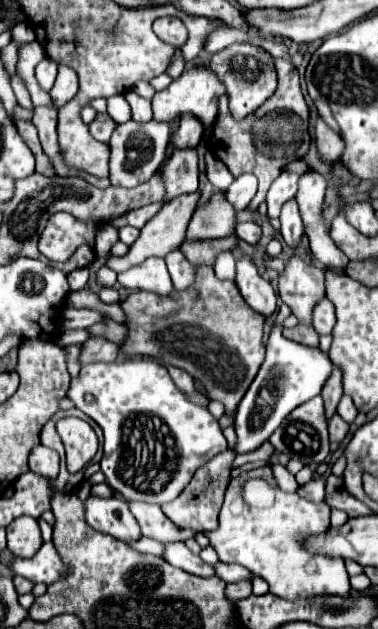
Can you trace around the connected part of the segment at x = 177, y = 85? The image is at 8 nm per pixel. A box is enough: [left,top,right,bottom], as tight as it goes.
[153,65,225,127]

